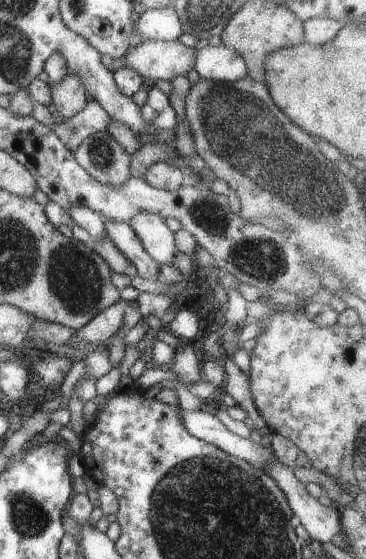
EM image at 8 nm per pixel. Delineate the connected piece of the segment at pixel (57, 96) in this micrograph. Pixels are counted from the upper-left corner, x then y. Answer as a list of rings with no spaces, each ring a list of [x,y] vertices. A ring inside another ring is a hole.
[[[67,73],[65,80],[50,84],[53,109],[62,120],[71,120],[79,114],[87,102],[87,90],[77,74]]]

